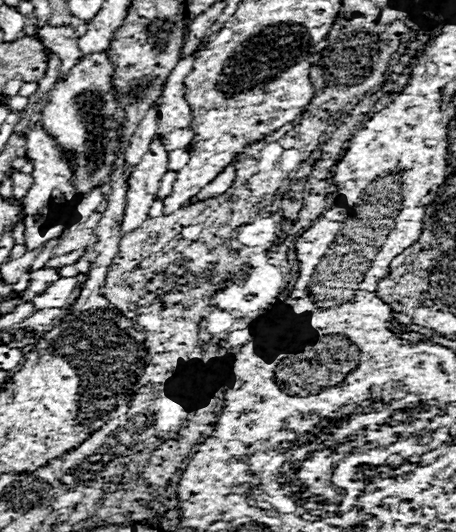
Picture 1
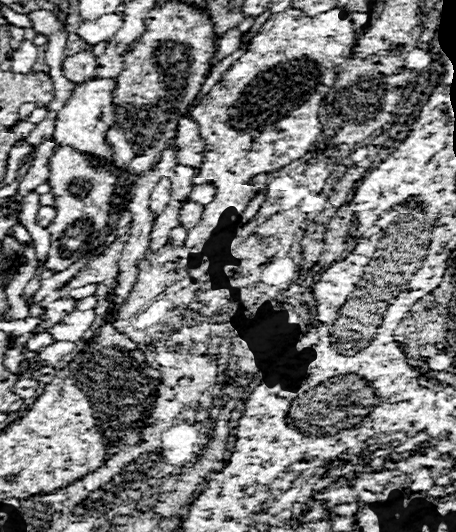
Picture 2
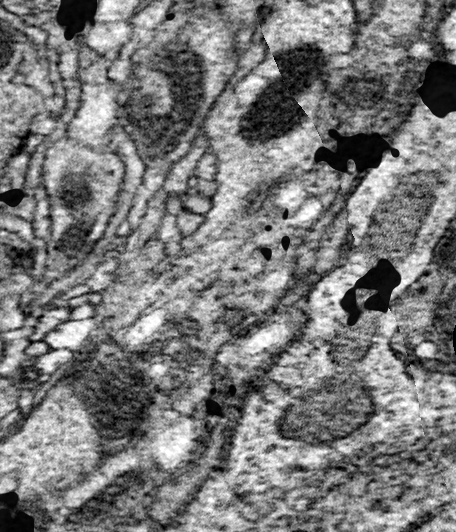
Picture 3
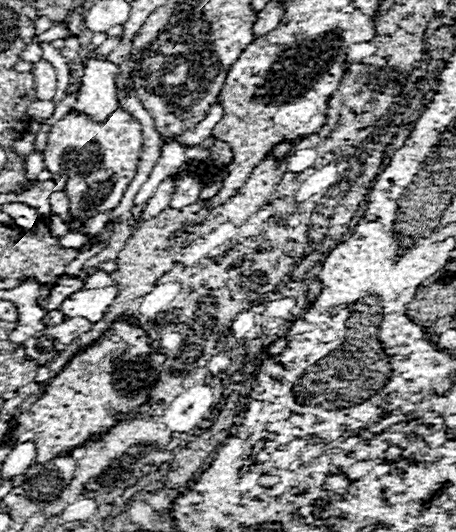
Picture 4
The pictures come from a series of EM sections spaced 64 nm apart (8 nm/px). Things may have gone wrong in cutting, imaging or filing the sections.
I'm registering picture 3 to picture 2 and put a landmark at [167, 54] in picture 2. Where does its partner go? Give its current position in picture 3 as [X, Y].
[179, 66]

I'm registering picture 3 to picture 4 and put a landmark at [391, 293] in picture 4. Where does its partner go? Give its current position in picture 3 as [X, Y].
[375, 326]

